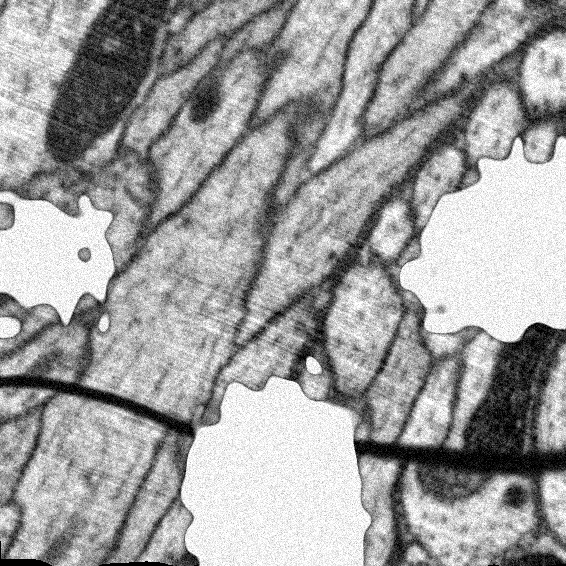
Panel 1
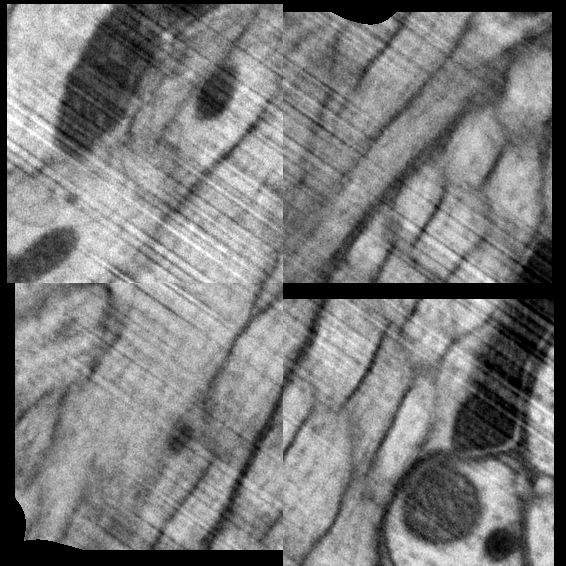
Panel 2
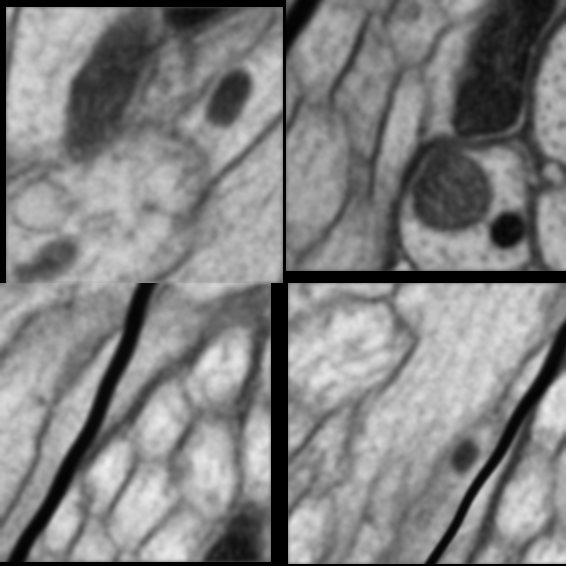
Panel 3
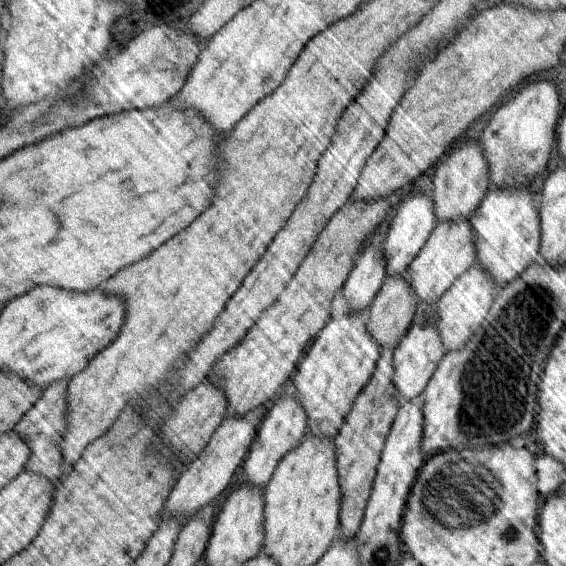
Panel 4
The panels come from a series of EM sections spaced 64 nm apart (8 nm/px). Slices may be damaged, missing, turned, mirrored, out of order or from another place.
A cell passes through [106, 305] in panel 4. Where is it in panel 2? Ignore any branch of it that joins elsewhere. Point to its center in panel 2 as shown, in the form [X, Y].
[29, 355]

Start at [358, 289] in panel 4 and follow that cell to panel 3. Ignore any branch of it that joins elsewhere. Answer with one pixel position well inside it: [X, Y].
[62, 522]

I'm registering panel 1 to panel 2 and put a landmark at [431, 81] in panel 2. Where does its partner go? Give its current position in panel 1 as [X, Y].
[444, 77]

